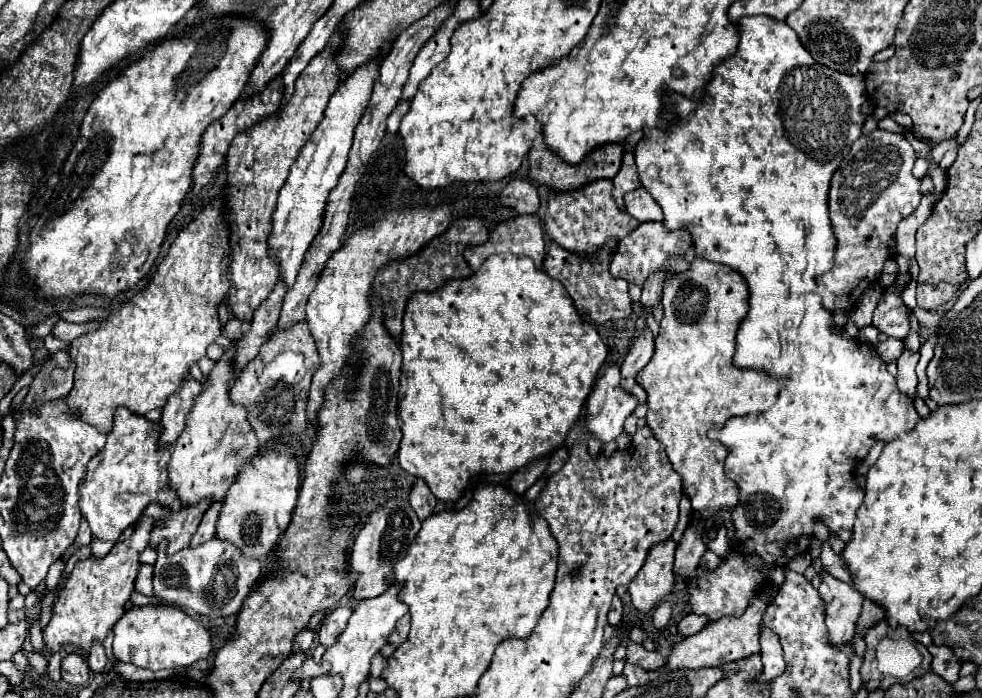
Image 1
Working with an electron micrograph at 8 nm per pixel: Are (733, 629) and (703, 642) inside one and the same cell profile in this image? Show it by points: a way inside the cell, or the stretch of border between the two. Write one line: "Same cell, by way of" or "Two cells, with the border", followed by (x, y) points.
Same cell, by way of (718, 631)

